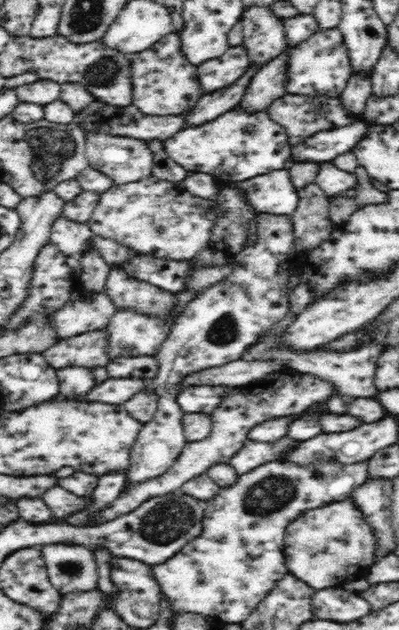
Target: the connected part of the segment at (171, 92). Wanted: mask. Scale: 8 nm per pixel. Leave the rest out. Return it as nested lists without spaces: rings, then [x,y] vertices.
[[[172,32],[152,44],[149,49],[131,56],[132,104],[144,115],[182,115],[189,112],[200,96],[204,95],[197,80],[198,67],[188,64],[182,54],[181,43],[177,33]]]

